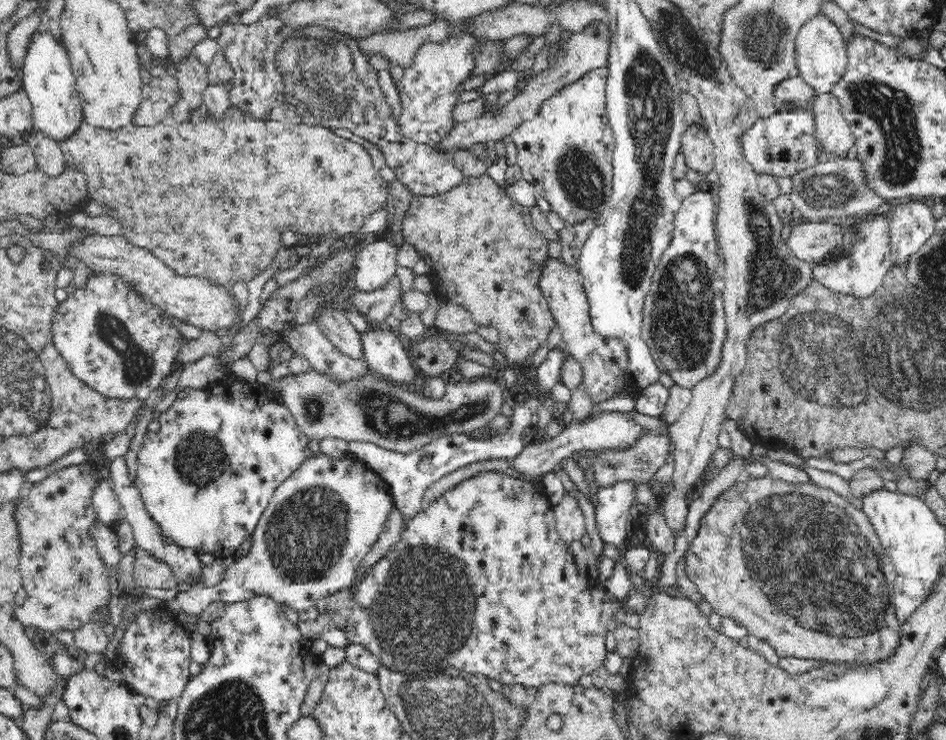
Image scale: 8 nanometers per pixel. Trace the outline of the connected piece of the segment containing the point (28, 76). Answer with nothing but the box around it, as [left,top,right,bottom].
[23,33,83,142]

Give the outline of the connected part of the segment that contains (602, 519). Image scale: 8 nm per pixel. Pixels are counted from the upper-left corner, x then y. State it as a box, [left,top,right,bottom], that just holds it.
[593,481,635,548]

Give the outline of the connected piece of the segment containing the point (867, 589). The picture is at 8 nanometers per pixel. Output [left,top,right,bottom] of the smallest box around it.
[685,476,902,668]

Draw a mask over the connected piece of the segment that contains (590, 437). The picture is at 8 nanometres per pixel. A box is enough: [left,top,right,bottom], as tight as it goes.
[508,412,643,481]

